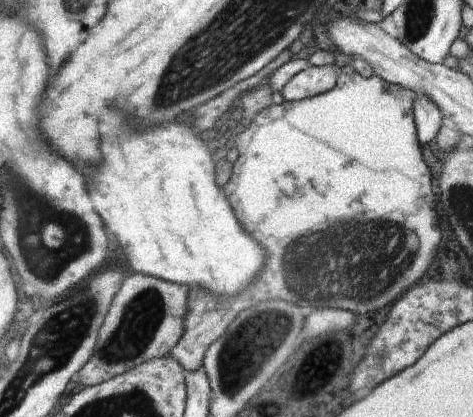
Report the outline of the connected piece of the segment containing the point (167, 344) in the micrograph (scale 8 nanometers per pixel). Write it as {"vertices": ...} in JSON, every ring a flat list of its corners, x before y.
{"vertices":[[149,274,127,276,99,328,93,354,89,362,76,372,75,380,85,387,101,384,151,358,169,355,183,336,185,314,189,310,187,290,189,288,185,284,177,286]]}

